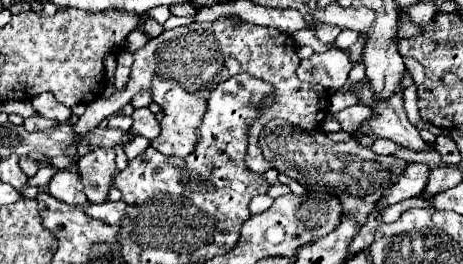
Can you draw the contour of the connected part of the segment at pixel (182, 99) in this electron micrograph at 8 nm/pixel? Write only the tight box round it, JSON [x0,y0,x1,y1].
[75,16,329,174]

